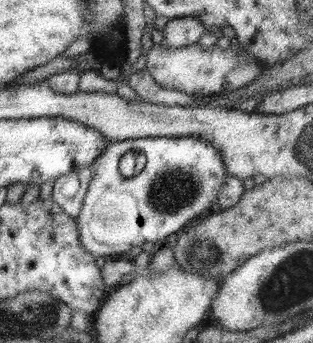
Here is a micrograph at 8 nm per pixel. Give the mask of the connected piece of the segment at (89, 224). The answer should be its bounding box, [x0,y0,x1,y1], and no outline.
[75,136,229,258]

